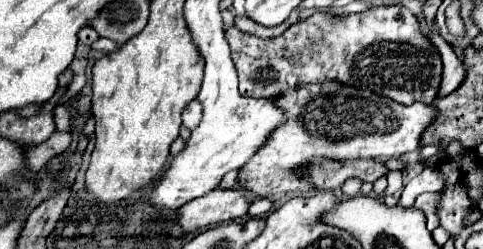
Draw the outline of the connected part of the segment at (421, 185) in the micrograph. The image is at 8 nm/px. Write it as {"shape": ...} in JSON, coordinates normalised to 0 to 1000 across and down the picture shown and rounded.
{"shape":[[[880,675],[867,707],[859,707],[830,771],[826,827],[855,827],[859,795],[876,771],[905,771],[917,747],[917,715],[909,707],[905,675]]]}

